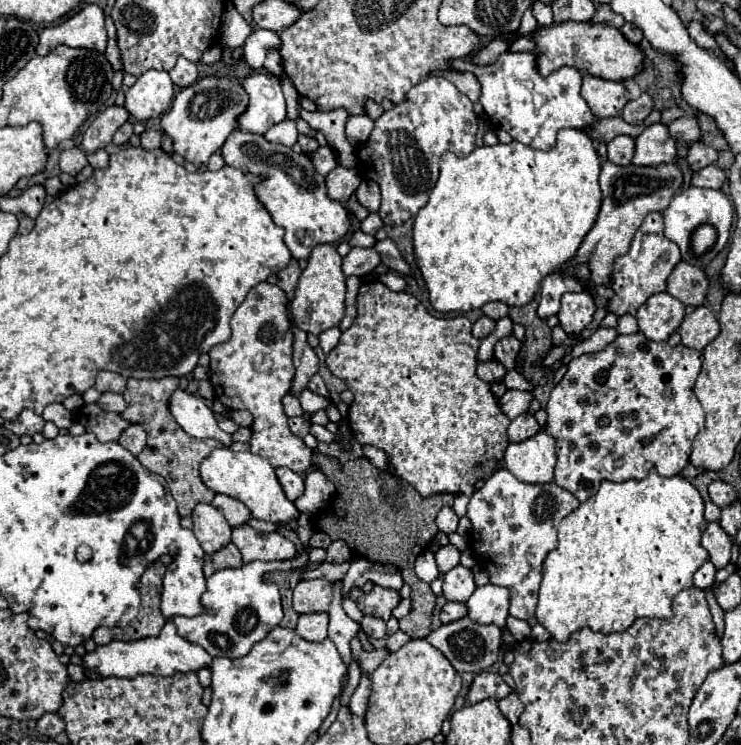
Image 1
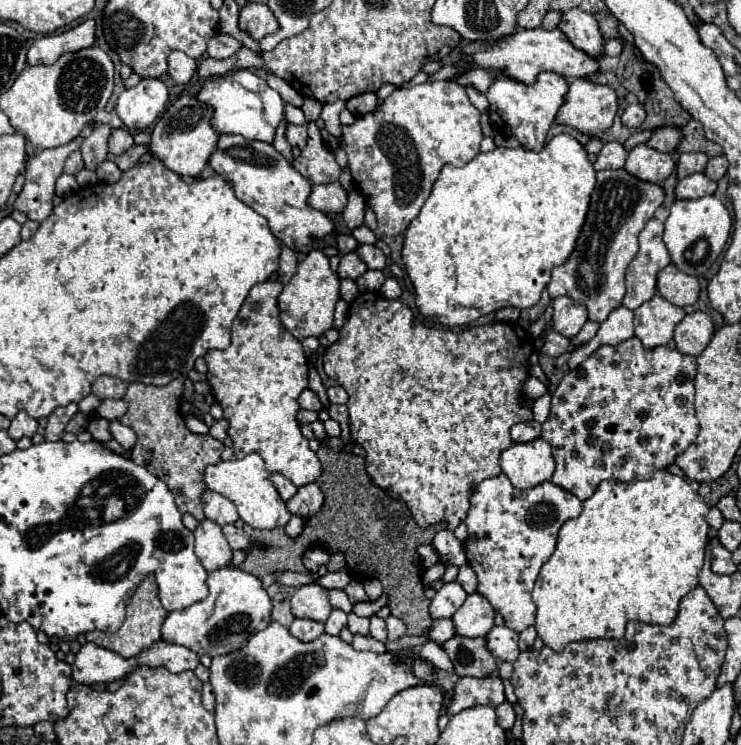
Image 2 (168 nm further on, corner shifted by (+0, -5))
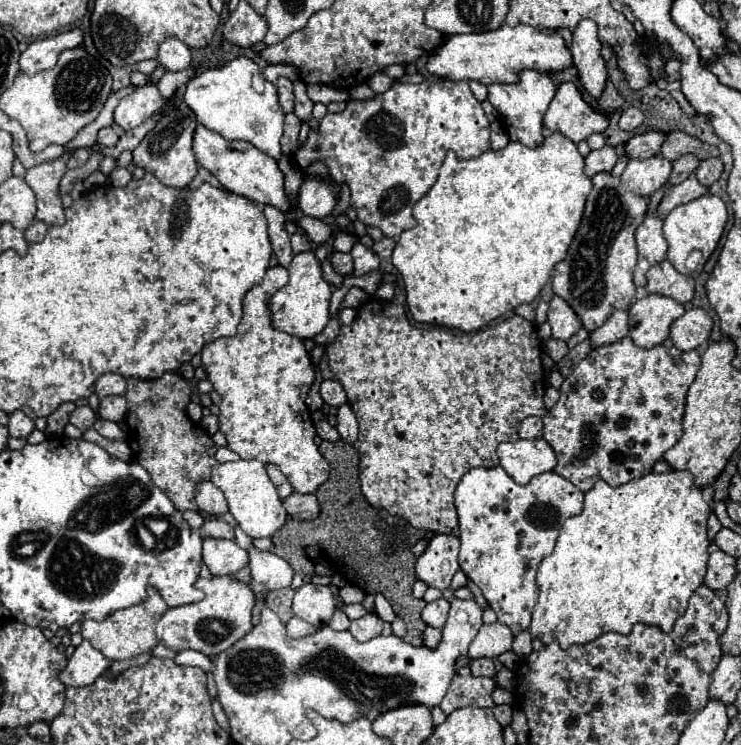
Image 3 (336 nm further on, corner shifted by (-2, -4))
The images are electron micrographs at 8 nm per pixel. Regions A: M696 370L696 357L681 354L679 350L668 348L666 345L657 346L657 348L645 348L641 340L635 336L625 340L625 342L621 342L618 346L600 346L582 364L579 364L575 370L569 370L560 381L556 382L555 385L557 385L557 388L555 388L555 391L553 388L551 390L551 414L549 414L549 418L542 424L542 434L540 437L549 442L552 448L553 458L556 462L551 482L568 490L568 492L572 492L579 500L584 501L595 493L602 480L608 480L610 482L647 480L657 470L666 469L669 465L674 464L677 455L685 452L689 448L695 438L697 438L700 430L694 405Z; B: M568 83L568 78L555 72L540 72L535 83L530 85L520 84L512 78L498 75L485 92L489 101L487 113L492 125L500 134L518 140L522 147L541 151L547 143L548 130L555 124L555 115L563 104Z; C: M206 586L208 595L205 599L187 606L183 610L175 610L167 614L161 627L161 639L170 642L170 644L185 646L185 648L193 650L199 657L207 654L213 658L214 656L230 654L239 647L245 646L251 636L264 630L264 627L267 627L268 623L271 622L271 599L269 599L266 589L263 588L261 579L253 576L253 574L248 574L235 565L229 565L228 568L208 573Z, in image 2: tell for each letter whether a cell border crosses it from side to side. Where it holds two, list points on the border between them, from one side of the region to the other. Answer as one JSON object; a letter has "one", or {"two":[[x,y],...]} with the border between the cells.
{"A":"one","B":"one","C":"one"}

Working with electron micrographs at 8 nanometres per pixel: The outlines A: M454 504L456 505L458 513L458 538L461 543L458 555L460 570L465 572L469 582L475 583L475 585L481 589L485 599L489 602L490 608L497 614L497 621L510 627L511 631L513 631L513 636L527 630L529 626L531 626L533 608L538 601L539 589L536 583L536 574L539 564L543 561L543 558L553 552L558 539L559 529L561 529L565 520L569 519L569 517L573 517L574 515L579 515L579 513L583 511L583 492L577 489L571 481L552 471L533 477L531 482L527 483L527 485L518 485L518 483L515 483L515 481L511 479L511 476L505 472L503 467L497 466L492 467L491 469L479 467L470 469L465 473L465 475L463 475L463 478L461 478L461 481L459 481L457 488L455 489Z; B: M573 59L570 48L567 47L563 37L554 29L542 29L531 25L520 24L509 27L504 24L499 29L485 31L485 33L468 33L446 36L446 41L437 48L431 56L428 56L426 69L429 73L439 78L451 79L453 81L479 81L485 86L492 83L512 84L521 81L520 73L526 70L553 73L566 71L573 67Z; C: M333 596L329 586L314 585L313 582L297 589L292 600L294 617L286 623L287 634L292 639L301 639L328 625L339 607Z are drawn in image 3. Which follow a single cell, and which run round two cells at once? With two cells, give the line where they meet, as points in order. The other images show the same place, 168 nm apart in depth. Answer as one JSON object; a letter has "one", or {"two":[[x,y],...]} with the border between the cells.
{"A":"one","B":"one","C":{"two":[[294,616],[299,616],[317,627]]}}

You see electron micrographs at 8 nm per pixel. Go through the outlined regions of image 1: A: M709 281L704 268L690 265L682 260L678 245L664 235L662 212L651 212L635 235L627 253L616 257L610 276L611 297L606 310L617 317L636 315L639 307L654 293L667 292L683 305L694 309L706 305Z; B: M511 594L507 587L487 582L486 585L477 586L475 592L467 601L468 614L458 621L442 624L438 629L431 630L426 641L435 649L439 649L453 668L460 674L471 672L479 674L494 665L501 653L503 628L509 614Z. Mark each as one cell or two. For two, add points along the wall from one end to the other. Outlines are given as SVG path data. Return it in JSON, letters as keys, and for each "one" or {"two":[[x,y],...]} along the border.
{"A":{"two":[[681,259],[666,278],[666,291]]},"B":{"two":[[466,616],[482,624],[496,624],[502,629]]}}

